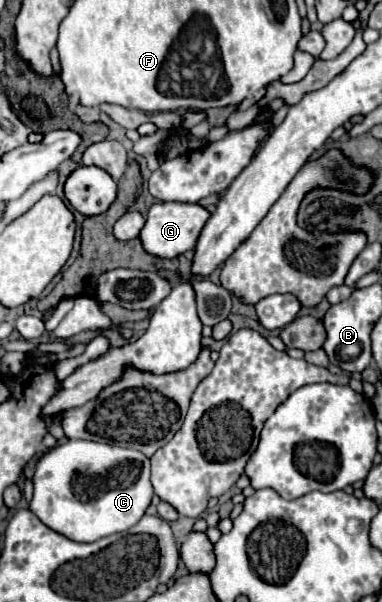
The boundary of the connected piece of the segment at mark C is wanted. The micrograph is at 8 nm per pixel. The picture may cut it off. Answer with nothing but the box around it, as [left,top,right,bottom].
[31,441,153,543]

